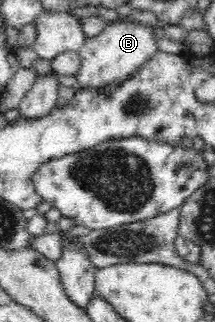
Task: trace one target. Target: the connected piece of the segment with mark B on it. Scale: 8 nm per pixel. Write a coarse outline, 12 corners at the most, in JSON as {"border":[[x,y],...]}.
{"border":[[120,17],[79,49],[78,90],[124,82],[157,52],[154,28]]}

